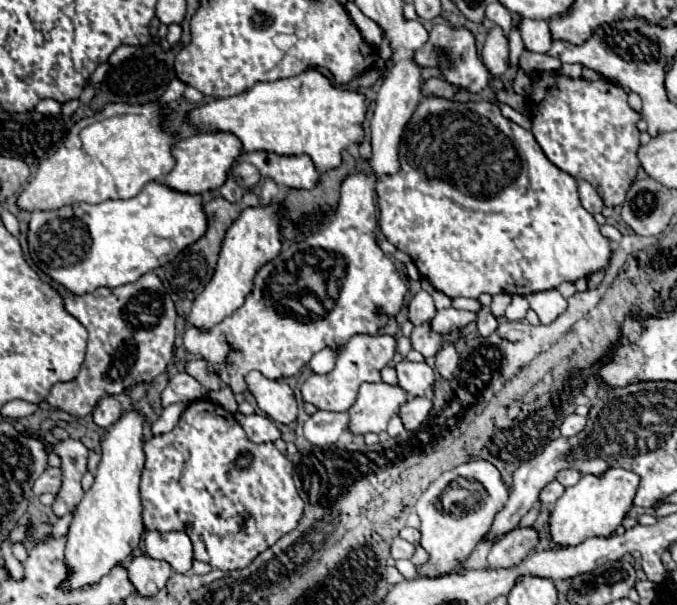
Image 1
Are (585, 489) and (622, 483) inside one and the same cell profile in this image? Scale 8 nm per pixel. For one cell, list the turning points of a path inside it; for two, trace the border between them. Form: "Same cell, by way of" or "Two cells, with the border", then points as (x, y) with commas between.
Same cell, by way of (604, 489)

